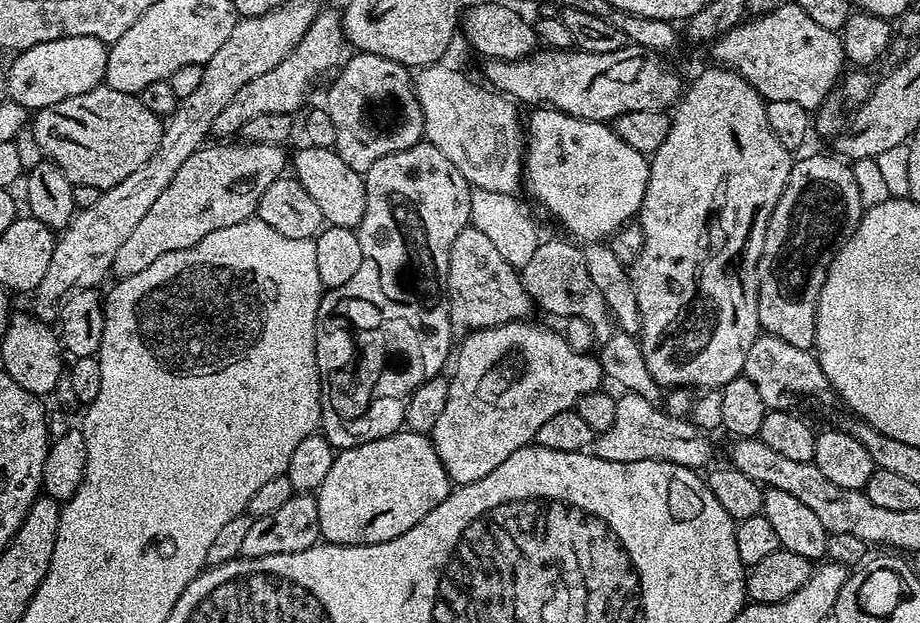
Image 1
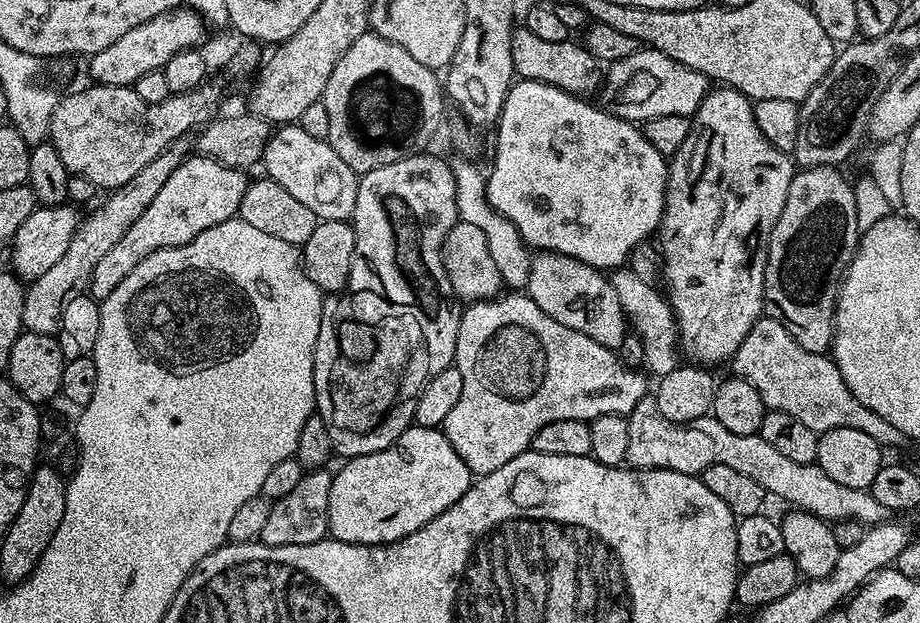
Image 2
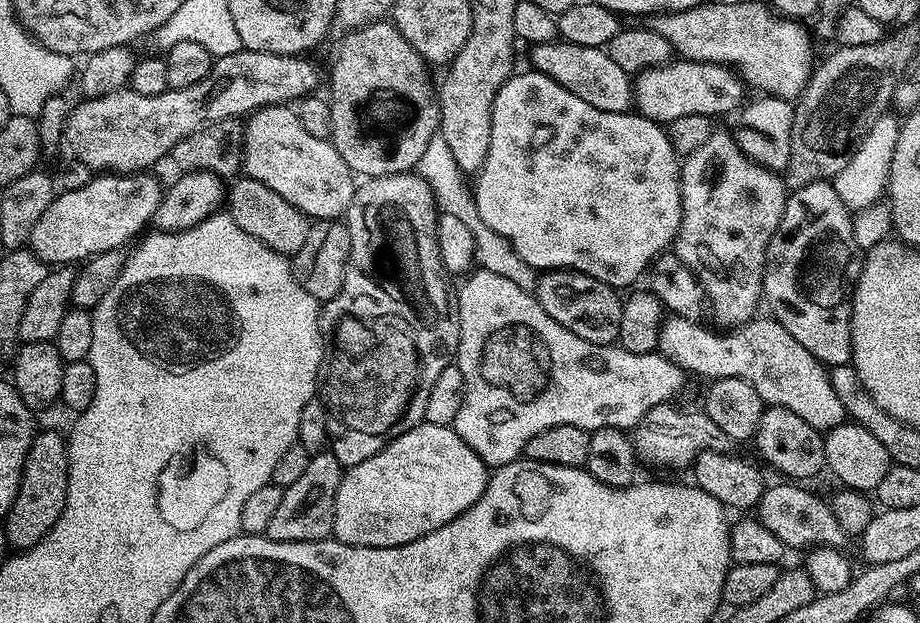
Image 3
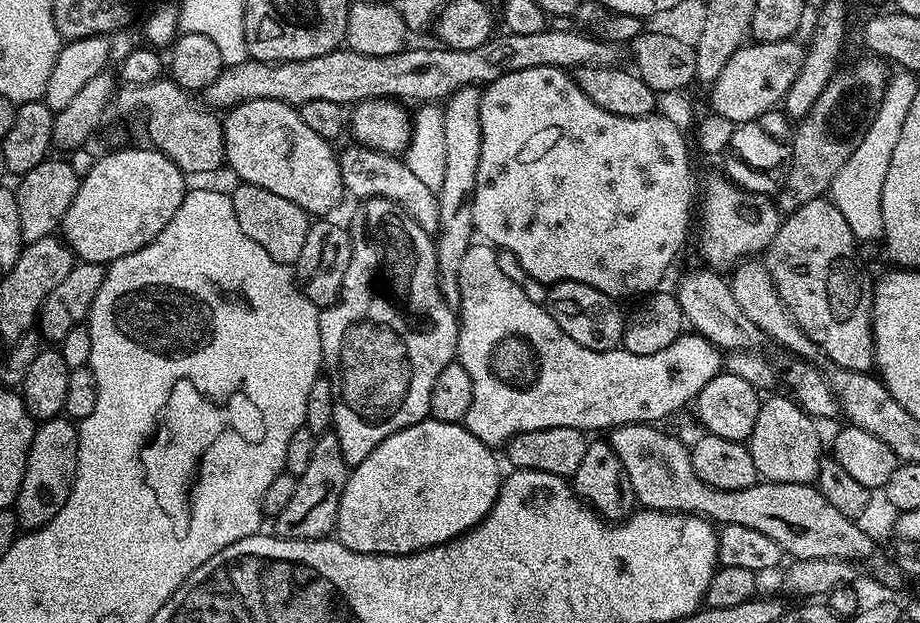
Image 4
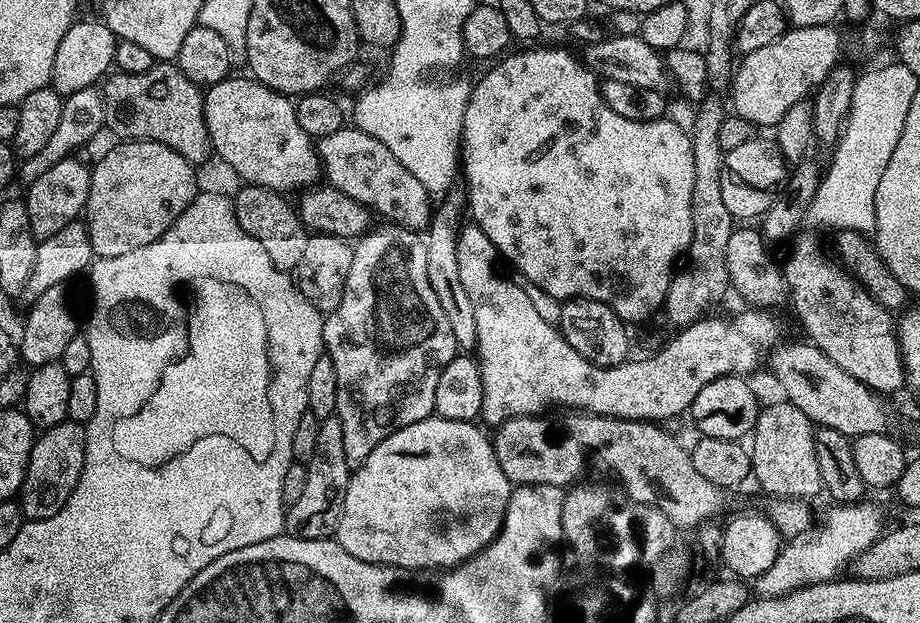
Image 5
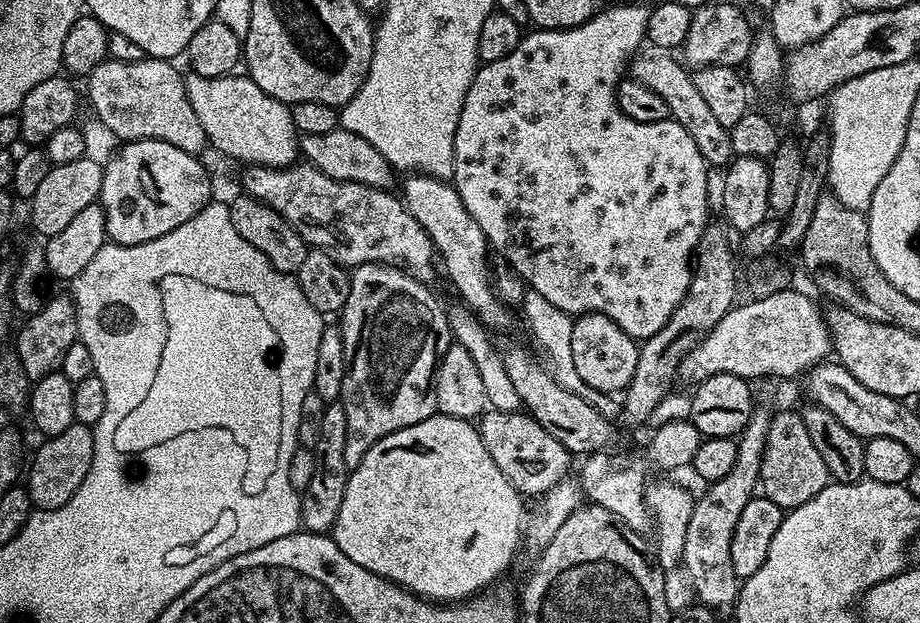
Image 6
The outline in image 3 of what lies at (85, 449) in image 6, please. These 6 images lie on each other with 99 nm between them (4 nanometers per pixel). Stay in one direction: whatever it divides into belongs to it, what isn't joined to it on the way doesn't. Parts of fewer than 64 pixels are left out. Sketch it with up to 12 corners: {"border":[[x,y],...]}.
{"border":[[37,431],[2,524],[9,545],[42,542],[66,506],[68,446]]}

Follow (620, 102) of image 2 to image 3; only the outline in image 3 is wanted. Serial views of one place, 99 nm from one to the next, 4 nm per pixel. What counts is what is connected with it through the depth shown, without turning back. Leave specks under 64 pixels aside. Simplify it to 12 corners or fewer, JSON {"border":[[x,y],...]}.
{"border":[[683,58],[634,80],[634,108],[667,126],[745,103],[724,64]]}

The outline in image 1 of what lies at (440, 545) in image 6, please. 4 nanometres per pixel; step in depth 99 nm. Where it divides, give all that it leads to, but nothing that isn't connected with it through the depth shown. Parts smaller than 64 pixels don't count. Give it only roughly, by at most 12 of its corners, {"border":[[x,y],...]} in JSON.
{"border":[[422,432],[336,452],[318,502],[330,544],[377,544],[454,485]]}

